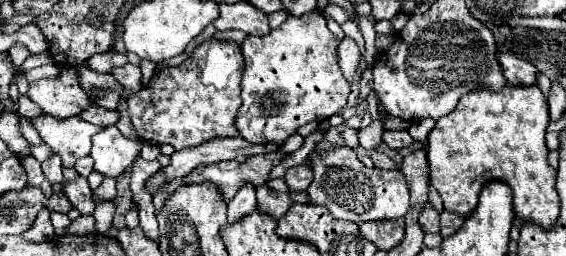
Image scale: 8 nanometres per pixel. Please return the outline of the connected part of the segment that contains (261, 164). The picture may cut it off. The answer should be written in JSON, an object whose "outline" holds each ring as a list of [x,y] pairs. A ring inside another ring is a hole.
{"outline":[[[267,153],[267,155],[249,157],[243,163],[221,161],[221,163],[213,163],[213,165],[201,165],[201,167],[193,169],[187,177],[177,179],[161,189],[161,193],[157,195],[157,213],[163,209],[165,201],[183,183],[205,183],[205,181],[209,181],[213,185],[217,183],[219,195],[223,197],[225,203],[229,203],[233,199],[233,195],[237,193],[237,189],[241,189],[241,185],[247,185],[247,183],[251,183],[253,187],[263,185],[267,181],[271,167],[277,165],[281,159],[283,159],[283,155],[279,155],[279,153]]]}

